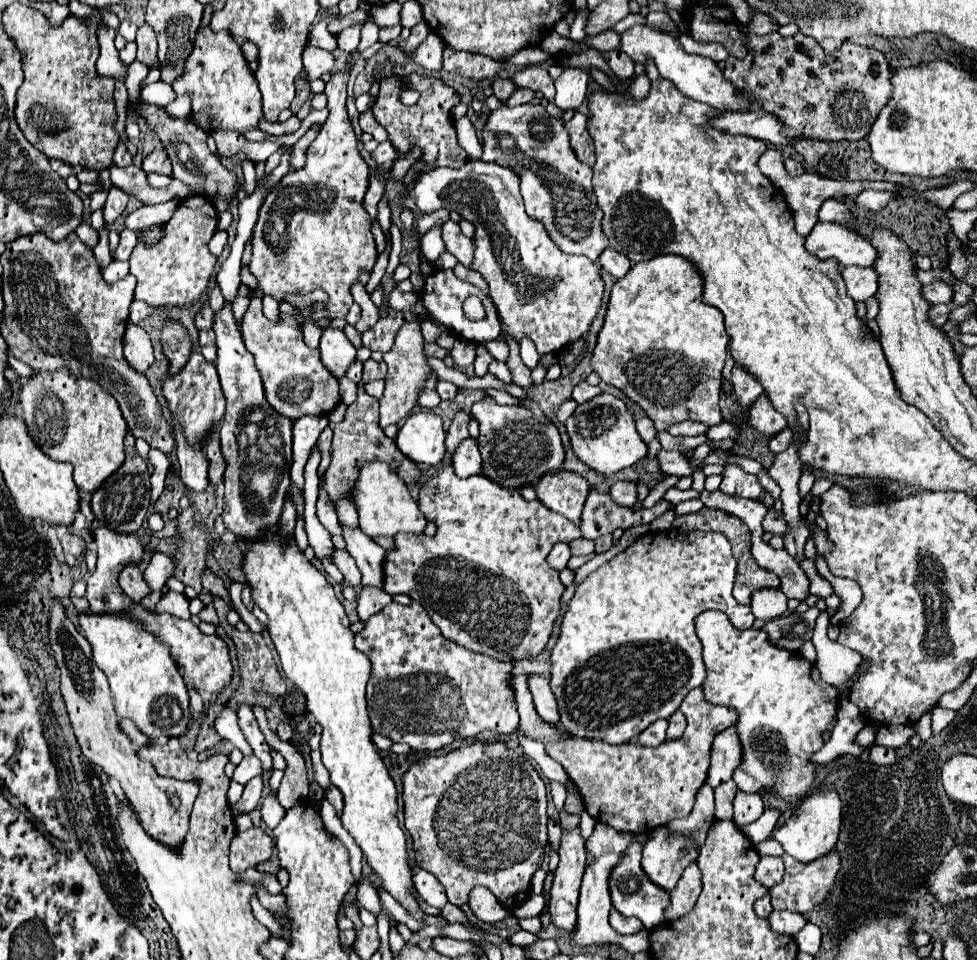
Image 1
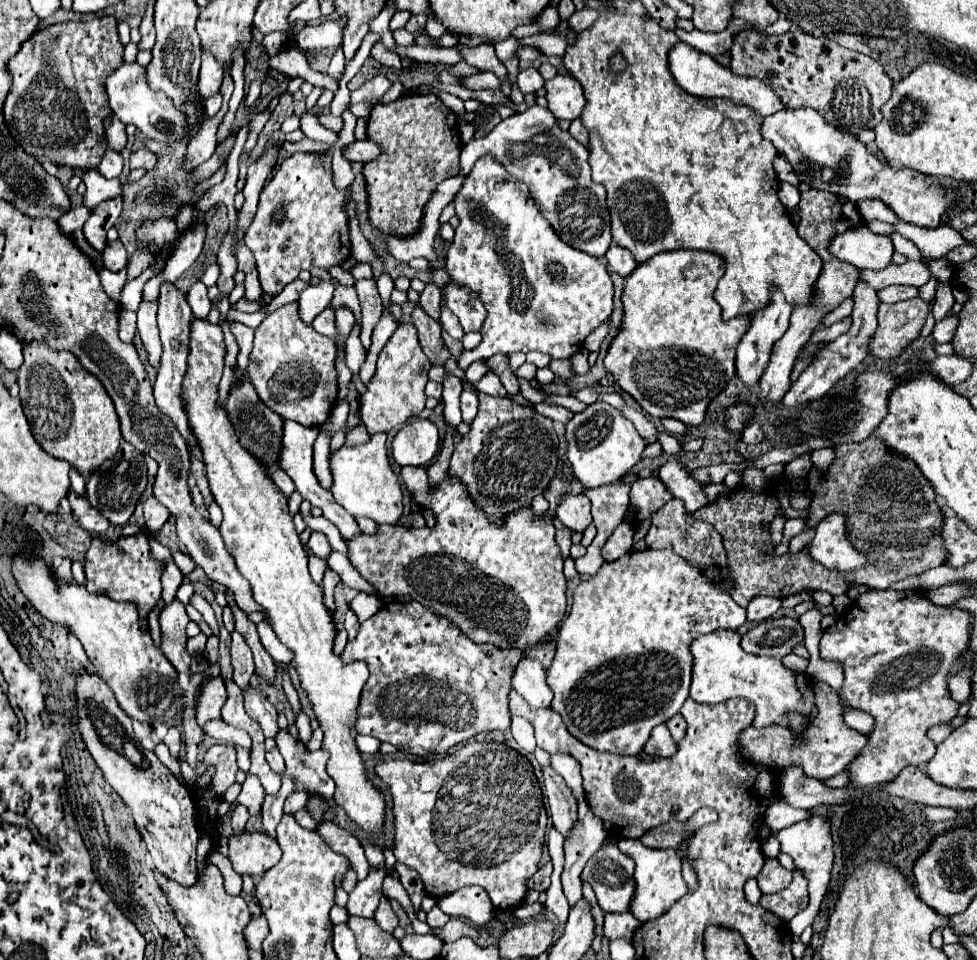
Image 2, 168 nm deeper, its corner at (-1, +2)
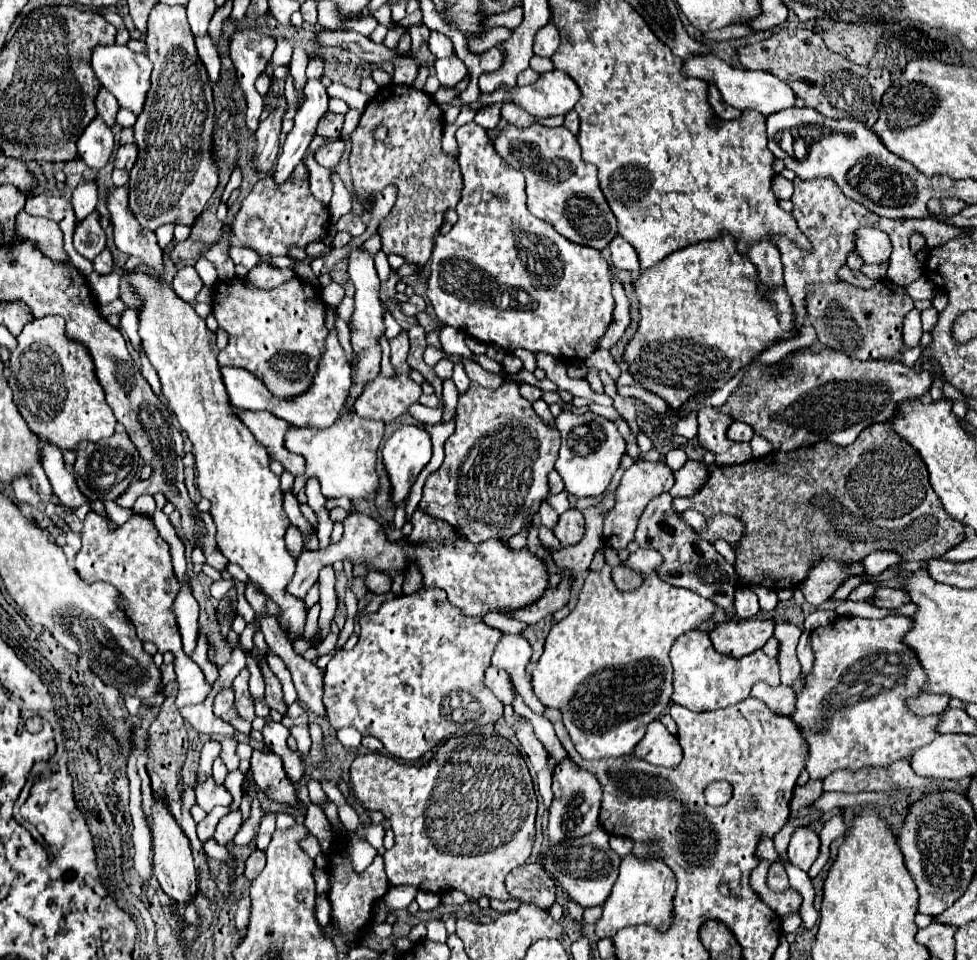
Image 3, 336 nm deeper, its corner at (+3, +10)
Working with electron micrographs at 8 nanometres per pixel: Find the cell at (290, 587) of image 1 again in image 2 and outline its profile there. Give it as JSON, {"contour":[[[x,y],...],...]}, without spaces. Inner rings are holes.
{"contour":[[[192,320],[192,324],[190,324],[190,356],[188,356],[188,372],[186,372],[186,378],[184,378],[184,392],[182,392],[182,394],[184,394],[184,402],[186,402],[186,412],[188,412],[190,428],[192,428],[192,432],[196,434],[198,444],[200,444],[200,448],[202,448],[202,456],[204,456],[204,464],[206,464],[206,476],[208,476],[208,482],[210,482],[210,490],[212,490],[212,494],[214,494],[216,504],[218,504],[218,506],[222,508],[222,512],[224,512],[224,520],[222,520],[222,526],[220,526],[220,534],[222,534],[222,538],[224,538],[226,550],[234,556],[240,574],[250,582],[254,600],[256,600],[260,606],[266,608],[268,618],[270,618],[270,622],[272,622],[272,628],[274,628],[278,640],[280,640],[288,650],[294,652],[294,666],[296,666],[296,672],[298,672],[300,684],[302,684],[304,692],[308,694],[308,700],[310,700],[312,710],[314,710],[314,714],[316,714],[316,718],[318,718],[318,722],[320,722],[320,728],[324,730],[324,742],[322,742],[322,748],[330,754],[326,766],[328,766],[328,774],[330,774],[332,780],[336,782],[334,802],[336,802],[340,808],[344,808],[346,816],[348,816],[348,818],[350,818],[360,830],[364,830],[370,838],[378,840],[378,838],[384,834],[384,822],[386,822],[386,800],[384,800],[384,794],[382,794],[382,792],[380,792],[380,790],[368,780],[364,760],[362,760],[360,750],[358,750],[356,740],[354,740],[356,708],[358,708],[358,704],[360,704],[360,692],[362,692],[362,688],[364,688],[364,684],[366,684],[366,680],[368,680],[368,666],[366,666],[362,660],[356,660],[356,662],[348,662],[348,664],[344,664],[344,660],[342,660],[338,654],[334,654],[334,640],[336,640],[338,628],[336,628],[336,622],[334,622],[332,612],[324,606],[324,590],[322,590],[322,586],[316,584],[316,582],[312,580],[312,576],[310,576],[310,570],[308,570],[308,556],[304,554],[304,550],[302,550],[302,542],[300,542],[300,538],[298,538],[298,534],[296,534],[296,530],[294,530],[294,522],[292,522],[292,516],[290,516],[290,512],[288,512],[288,504],[286,504],[288,500],[286,500],[284,494],[276,488],[276,484],[270,480],[270,476],[264,472],[264,466],[240,446],[240,442],[238,442],[238,438],[236,438],[236,434],[234,434],[234,428],[232,428],[232,424],[230,424],[230,420],[228,420],[228,416],[226,416],[226,410],[224,410],[224,408],[220,408],[220,410],[216,408],[218,382],[220,382],[220,378],[222,378],[222,370],[224,370],[224,356],[226,356],[226,346],[224,346],[224,338],[222,338],[222,330],[220,330],[220,326],[216,326],[216,324],[208,324],[208,320]]]}

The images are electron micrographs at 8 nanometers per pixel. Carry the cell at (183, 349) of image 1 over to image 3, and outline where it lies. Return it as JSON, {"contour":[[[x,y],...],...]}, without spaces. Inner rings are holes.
{"contour":[[[112,188],[106,194],[110,226],[114,230],[114,246],[128,256],[138,256],[150,268],[162,272],[162,250],[152,230],[142,228],[128,208],[128,188]]]}

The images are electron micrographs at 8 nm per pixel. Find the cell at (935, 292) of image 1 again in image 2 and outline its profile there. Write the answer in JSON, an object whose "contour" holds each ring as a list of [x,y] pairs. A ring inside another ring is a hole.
{"contour":[[[888,286],[878,292],[878,298],[884,304],[896,304],[898,300],[910,300],[916,296],[918,296],[918,288],[912,288],[912,286]]]}

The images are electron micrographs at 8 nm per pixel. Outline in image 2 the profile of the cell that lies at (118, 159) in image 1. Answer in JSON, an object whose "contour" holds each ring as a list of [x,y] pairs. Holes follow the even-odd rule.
{"contour":[[[108,116],[104,120],[104,128],[106,128],[106,136],[108,136],[108,146],[116,152],[122,152],[126,146],[124,124],[120,120],[116,120],[116,116]]]}

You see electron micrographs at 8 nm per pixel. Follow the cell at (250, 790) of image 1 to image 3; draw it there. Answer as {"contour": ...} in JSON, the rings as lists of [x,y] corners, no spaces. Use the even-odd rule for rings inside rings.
{"contour":[[[232,810],[232,812],[228,812],[228,814],[218,822],[216,832],[214,832],[214,836],[212,836],[212,838],[214,838],[218,844],[226,846],[226,844],[230,844],[230,842],[232,842],[232,838],[234,838],[234,836],[236,836],[236,832],[240,830],[240,826],[242,826],[240,810]]]}

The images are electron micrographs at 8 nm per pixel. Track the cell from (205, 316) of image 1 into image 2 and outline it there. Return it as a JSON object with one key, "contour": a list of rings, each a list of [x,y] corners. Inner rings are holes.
{"contour":[[[196,282],[190,288],[190,292],[186,294],[186,300],[188,300],[190,308],[192,308],[194,318],[204,320],[208,316],[208,312],[210,312],[210,298],[208,298],[208,290],[206,290],[206,286],[202,282]]]}

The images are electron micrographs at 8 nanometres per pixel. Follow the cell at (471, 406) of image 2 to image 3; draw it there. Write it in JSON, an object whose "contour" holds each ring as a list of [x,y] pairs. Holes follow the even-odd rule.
{"contour":[[[456,362],[456,366],[454,366],[454,376],[452,376],[452,380],[454,380],[454,384],[456,384],[456,388],[458,388],[460,394],[464,394],[464,392],[468,390],[468,386],[470,386],[468,376],[466,376],[464,368],[462,368],[458,362]]]}

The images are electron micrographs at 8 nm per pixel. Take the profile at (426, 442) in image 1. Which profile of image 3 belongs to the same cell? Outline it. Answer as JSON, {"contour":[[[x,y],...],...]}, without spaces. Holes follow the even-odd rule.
{"contour":[[[402,426],[382,448],[382,462],[392,486],[394,508],[404,502],[416,476],[432,458],[432,442],[422,426]]]}

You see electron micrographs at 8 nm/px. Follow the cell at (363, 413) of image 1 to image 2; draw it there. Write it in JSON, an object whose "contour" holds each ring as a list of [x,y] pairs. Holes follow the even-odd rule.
{"contour":[[[360,422],[358,426],[350,428],[346,434],[346,446],[356,446],[356,444],[366,444],[370,440],[368,430],[364,428],[364,422]]]}

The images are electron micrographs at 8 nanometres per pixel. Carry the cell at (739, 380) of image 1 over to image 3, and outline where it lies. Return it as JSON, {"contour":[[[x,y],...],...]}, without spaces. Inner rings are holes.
{"contour":[[[760,240],[760,244],[750,244],[746,256],[756,264],[762,284],[770,288],[782,284],[782,262],[774,242]]]}

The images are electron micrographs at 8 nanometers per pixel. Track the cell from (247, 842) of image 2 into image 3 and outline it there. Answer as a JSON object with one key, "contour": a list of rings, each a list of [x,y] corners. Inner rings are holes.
{"contour":[[[254,850],[254,852],[248,856],[248,860],[246,860],[244,876],[252,882],[252,880],[262,872],[264,864],[266,864],[266,854],[264,854],[264,852],[260,852],[260,850]]]}

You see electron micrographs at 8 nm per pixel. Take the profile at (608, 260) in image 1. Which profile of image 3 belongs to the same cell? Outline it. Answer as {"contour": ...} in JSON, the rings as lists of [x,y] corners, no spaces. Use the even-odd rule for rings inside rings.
{"contour":[[[616,236],[610,242],[610,250],[612,250],[612,264],[616,268],[628,270],[628,272],[638,272],[638,256],[636,256],[636,250],[622,236]]]}

